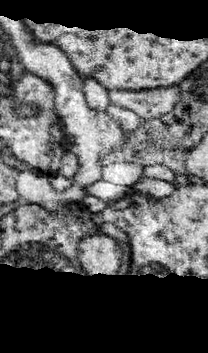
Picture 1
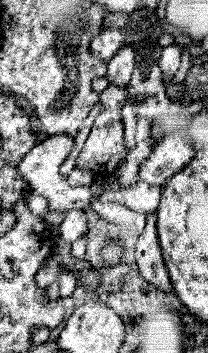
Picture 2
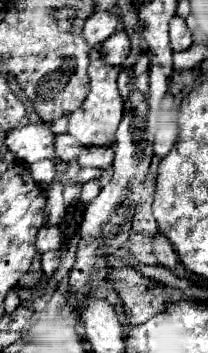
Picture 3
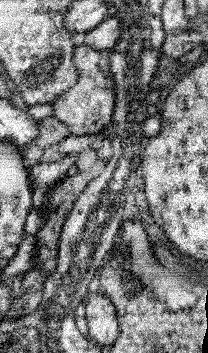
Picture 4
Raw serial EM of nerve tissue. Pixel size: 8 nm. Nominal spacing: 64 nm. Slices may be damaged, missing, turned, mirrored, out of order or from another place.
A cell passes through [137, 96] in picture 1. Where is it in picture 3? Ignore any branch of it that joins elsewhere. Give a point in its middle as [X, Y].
[163, 250]

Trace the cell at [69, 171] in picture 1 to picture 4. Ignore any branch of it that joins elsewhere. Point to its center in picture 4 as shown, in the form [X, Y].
[52, 132]

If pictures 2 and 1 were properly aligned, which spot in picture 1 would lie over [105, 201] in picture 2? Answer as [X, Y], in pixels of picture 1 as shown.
[96, 147]

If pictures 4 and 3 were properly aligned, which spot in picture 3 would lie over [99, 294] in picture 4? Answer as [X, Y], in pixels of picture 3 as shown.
[106, 310]

